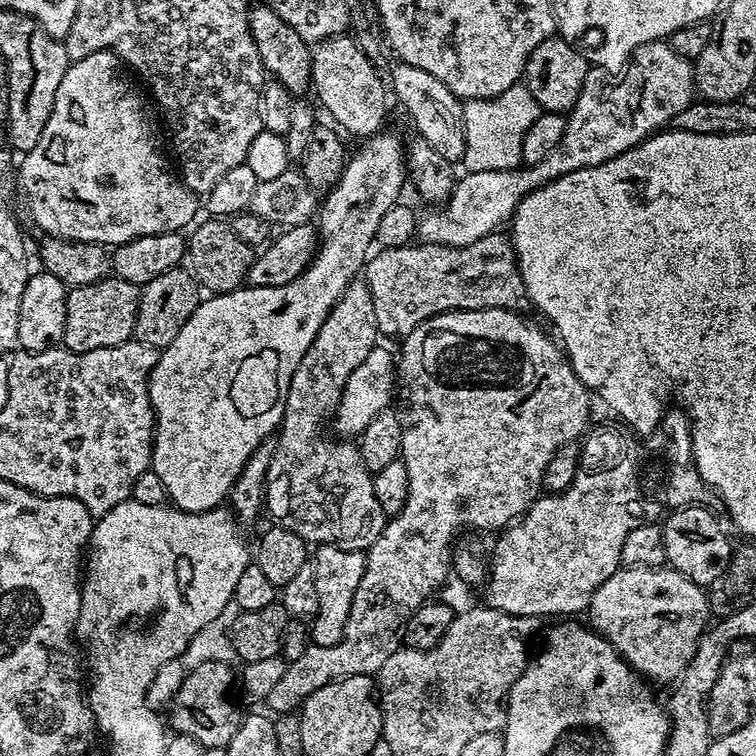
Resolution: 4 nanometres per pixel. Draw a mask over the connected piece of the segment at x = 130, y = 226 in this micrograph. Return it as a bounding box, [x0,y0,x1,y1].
[18,50,197,246]

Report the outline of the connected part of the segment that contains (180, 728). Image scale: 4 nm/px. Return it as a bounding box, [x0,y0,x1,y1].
[170,658,242,749]

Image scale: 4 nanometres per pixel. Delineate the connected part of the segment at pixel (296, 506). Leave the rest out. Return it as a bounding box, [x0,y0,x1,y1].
[264,440,386,550]

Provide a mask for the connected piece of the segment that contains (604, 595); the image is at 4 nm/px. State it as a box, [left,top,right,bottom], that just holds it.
[586,566,709,686]

